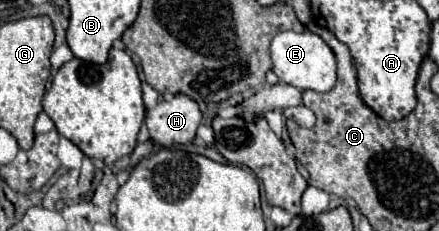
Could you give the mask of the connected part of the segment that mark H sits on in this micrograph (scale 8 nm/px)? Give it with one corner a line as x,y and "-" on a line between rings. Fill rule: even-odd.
177,93
171,101
157,103
145,115
151,141
163,147
193,141
201,121
203,113
199,103
183,93

